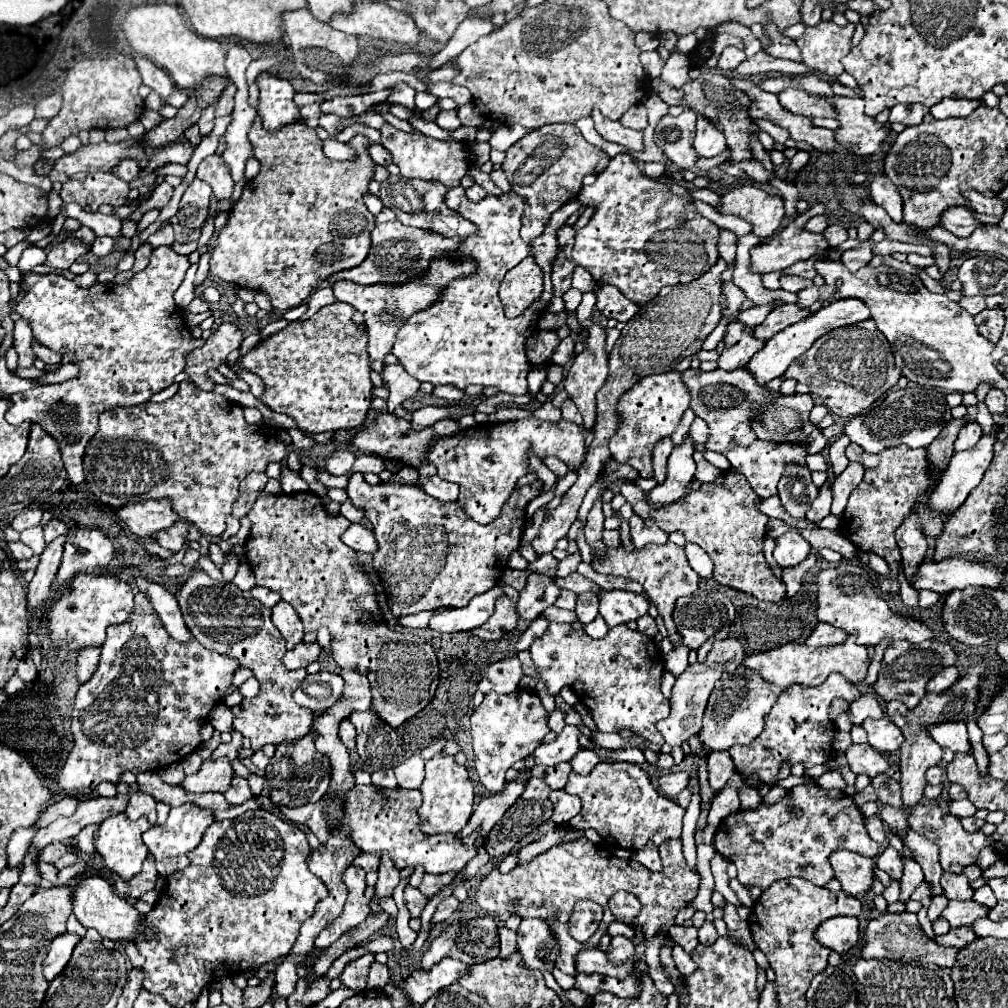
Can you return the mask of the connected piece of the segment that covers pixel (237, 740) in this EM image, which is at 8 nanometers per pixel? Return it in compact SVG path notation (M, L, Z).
M233 730L231 732L233 734L233 740L229 742L229 744L219 744L215 750L213 750L213 760L217 760L219 756L227 756L229 760L237 760L239 758L239 748L241 748L241 744L243 744L243 736L237 732L237 730Z

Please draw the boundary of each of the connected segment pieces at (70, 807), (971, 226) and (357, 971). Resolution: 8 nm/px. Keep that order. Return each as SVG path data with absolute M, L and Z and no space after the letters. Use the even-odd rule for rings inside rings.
M63 796L57 804L53 804L53 806L43 814L41 826L49 826L49 824L51 824L53 820L57 820L59 816L71 816L71 814L75 814L77 804L79 804L79 800L77 800L75 796Z
M953 206L941 216L941 226L959 238L967 238L977 226L983 226L983 222L969 206Z
M367 954L367 956L361 956L361 958L353 960L353 962L349 962L345 966L343 974L341 974L343 976L343 986L353 988L357 992L365 990L365 986L367 986L367 970L369 970L369 964L373 960L375 960L375 956Z

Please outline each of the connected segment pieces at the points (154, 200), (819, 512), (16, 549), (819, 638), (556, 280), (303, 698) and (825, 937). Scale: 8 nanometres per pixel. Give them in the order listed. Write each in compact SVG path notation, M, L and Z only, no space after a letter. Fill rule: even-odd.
M161 182L161 184L153 190L151 198L143 200L143 202L135 208L135 212L131 212L129 218L131 218L133 222L139 222L145 212L149 212L149 210L153 210L153 208L163 208L163 206L167 206L167 202L171 200L171 194L173 194L173 188L171 188L167 182Z
M825 484L825 486L819 488L819 496L813 500L813 504L811 504L809 512L807 512L807 518L809 518L811 522L819 522L821 518L825 518L825 516L831 514L829 508L831 508L831 490L829 490L829 486Z
M11 542L11 544L9 544L9 548L11 548L11 552L13 552L15 560L27 560L29 556L33 556L31 548L29 548L29 546L25 546L23 542Z
M819 622L819 624L815 624L815 628L813 628L813 632L809 634L809 638L805 640L805 644L807 644L807 646L839 644L839 642L843 642L845 638L847 638L847 634L845 634L843 630L831 626L831 624L823 624L823 622Z
M553 260L553 286L555 286L555 296L563 296L563 292L571 286L571 274L573 274L575 264L571 260Z
M321 670L317 674L309 674L303 680L303 684L299 684L299 688L293 692L293 698L299 706L305 706L315 714L321 714L327 708L331 708L331 704L335 704L335 700L339 700L341 694L343 678L339 674Z
M835 916L825 920L817 928L815 938L831 950L849 952L859 944L859 920L853 916Z

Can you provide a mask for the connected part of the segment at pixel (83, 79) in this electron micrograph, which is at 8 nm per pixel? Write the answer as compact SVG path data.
M117 54L103 58L83 58L75 62L63 82L63 106L43 130L43 146L59 146L65 136L79 134L81 130L127 128L143 114L143 98L137 92L139 86L141 76L131 56Z

